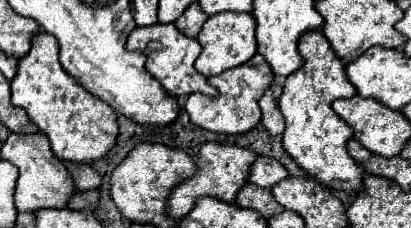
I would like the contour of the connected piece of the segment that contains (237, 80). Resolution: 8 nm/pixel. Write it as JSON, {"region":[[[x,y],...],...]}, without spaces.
{"region":[[[254,55],[254,59],[246,61],[244,65],[238,65],[218,77],[208,77],[208,83],[218,89],[218,95],[216,97],[206,97],[202,93],[188,95],[184,109],[188,111],[190,121],[206,131],[224,133],[224,135],[246,133],[260,123],[262,111],[258,107],[258,99],[270,87],[272,81],[274,81],[274,73],[266,65],[266,59],[262,55]]]}

